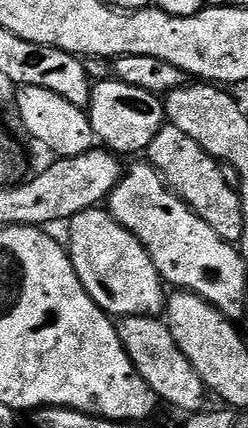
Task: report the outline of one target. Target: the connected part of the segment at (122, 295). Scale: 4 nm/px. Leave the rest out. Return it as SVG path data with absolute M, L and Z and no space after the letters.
M103 206L91 207L78 213L67 224L68 239L66 250L72 259L74 269L78 273L78 281L86 289L86 293L96 302L109 317L134 317L135 315L159 316L166 307L166 284L160 278L158 269L154 269L154 261L150 261L150 253L118 222Z

